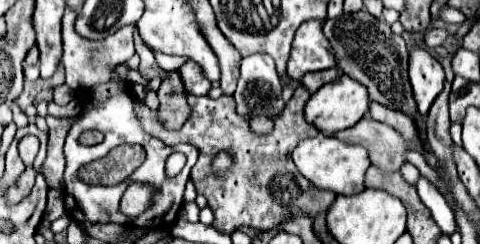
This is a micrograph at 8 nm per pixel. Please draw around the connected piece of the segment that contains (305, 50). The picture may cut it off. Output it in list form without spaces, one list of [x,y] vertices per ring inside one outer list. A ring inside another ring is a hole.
[[[309,19],[301,23],[293,39],[293,49],[287,63],[287,75],[291,79],[299,79],[305,73],[323,71],[335,65],[337,65],[335,53],[327,37],[323,35],[323,21]]]

